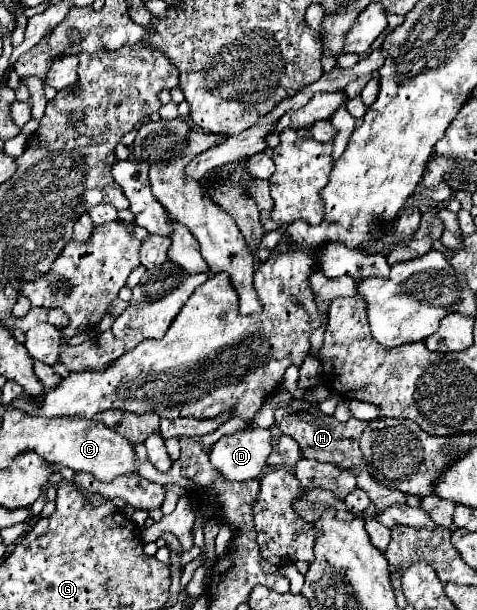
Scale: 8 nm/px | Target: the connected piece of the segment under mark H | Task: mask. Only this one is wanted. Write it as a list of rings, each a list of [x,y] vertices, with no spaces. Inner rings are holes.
[[[293,399],[293,403],[287,409],[279,409],[275,413],[275,423],[279,425],[279,429],[283,429],[285,435],[291,435],[301,445],[303,457],[317,459],[321,463],[337,465],[341,469],[347,469],[351,475],[355,475],[357,477],[357,489],[363,489],[369,495],[369,499],[377,507],[377,511],[383,511],[395,503],[407,503],[405,493],[399,493],[397,489],[387,489],[385,485],[379,485],[367,473],[367,463],[363,461],[363,455],[359,449],[359,435],[365,431],[367,423],[355,421],[354,417],[341,423],[331,415],[323,415],[317,409],[317,405],[311,405],[309,401],[301,401],[301,399]],[[345,439],[353,439],[353,441],[345,441]]]

